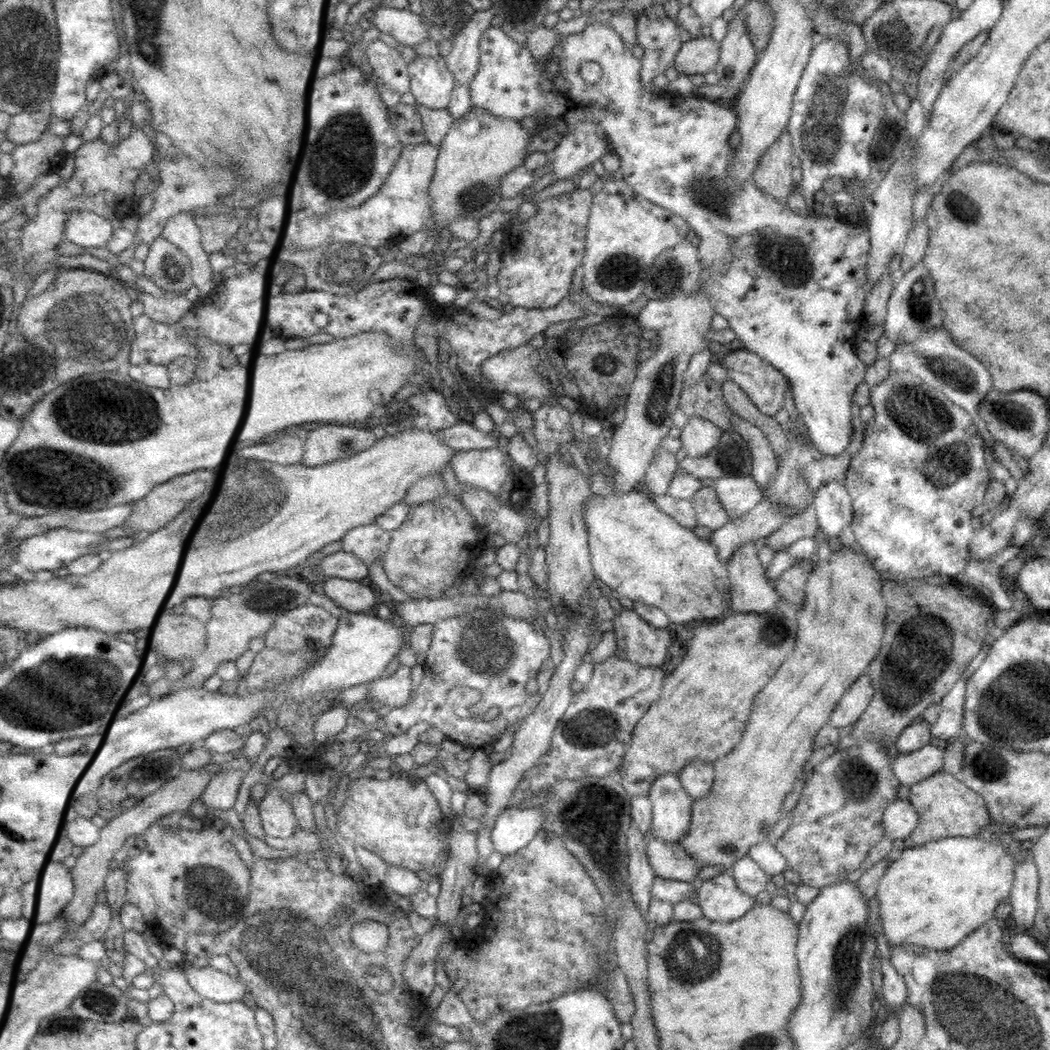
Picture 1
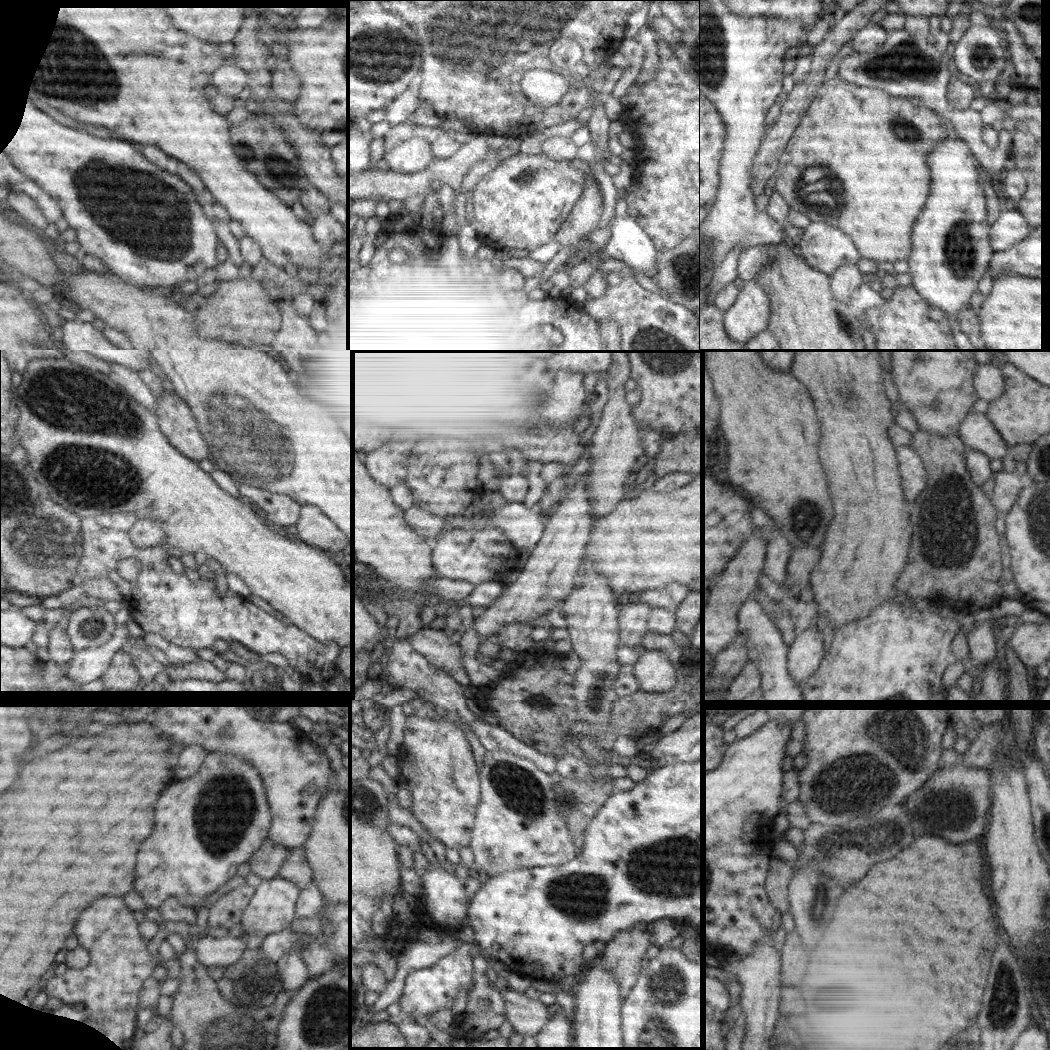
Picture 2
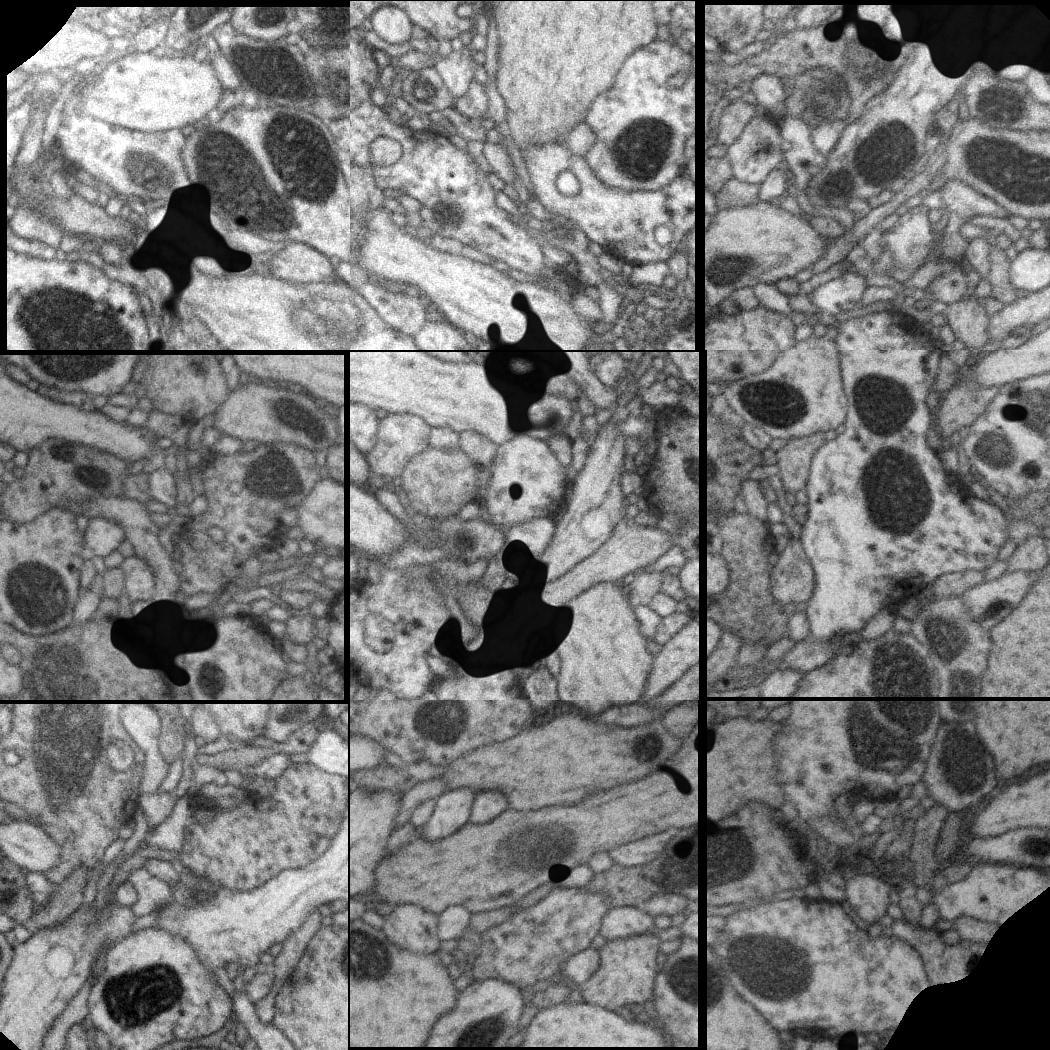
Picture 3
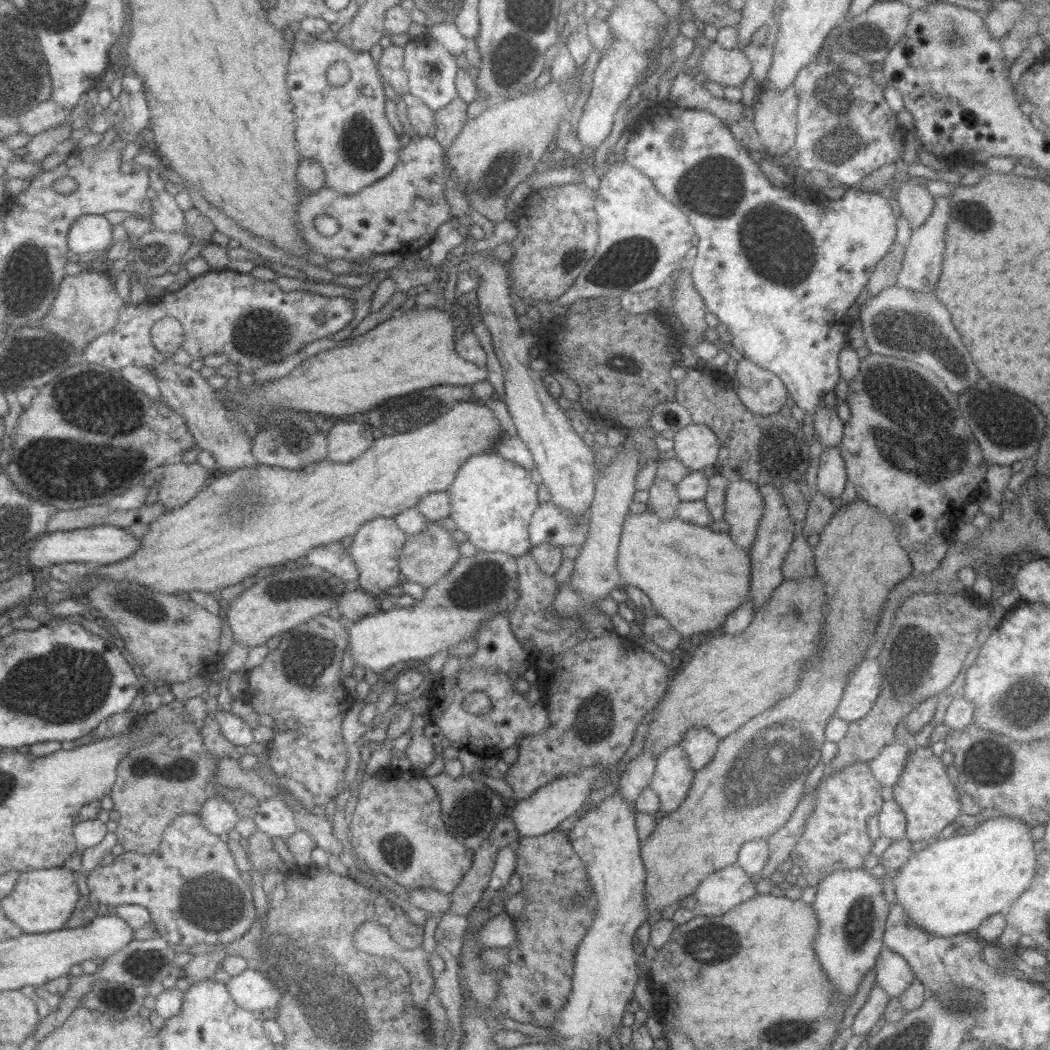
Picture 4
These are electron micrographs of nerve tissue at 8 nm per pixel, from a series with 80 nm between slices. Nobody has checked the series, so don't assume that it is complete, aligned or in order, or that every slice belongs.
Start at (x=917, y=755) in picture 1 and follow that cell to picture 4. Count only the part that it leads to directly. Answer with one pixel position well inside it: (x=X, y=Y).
(x=887, y=767)

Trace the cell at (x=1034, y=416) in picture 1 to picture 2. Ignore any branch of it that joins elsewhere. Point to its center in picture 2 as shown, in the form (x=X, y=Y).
(x=957, y=802)

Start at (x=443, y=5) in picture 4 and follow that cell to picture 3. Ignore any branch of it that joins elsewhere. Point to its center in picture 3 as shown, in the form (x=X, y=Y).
(x=819, y=96)

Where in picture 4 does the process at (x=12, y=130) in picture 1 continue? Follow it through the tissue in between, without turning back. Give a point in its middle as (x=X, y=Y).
(x=47, y=115)

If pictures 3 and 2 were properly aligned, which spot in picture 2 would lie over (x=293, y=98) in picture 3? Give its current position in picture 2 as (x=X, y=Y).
(x=34, y=495)

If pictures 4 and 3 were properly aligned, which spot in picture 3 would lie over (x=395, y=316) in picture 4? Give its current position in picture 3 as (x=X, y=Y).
(x=563, y=292)

